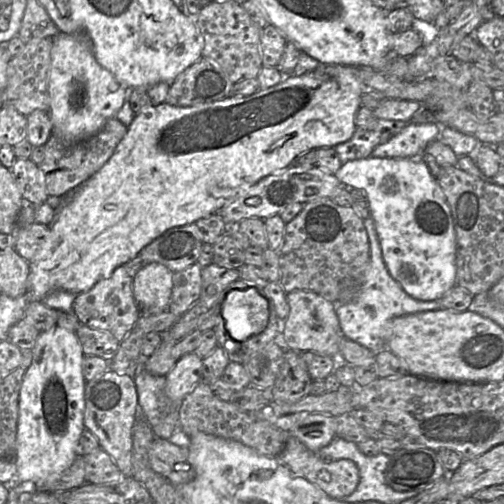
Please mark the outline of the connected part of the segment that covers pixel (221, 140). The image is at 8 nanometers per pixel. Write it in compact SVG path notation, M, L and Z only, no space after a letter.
M311 71L286 75L279 84L269 88L260 88L248 96L230 95L221 100L188 107L173 106L164 102L141 108L109 160L96 173L66 195L57 207L55 218L49 224L50 232L46 242L35 255L34 261L29 261L30 272L26 301L32 299L43 300L50 292L56 290L70 291L76 294L85 292L99 280L108 278L118 266L124 265L136 257L145 246L167 230L192 224L201 218L218 213L223 206L233 202L241 192L244 192L262 178L288 168L294 164L298 156L306 151L335 147L340 143L350 140L356 130L355 115L362 106L362 96L368 91L376 90L368 90L360 81L341 84L325 73L314 73Z

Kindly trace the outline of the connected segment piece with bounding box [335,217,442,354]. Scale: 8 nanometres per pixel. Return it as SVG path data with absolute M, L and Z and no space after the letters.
M371 217L363 220L369 246L370 262L363 283L357 288L357 296L346 303L335 305L342 336L366 347L374 354L387 348L391 335L391 321L399 316L442 309L439 300L420 301L409 296L389 274L383 261L380 243Z

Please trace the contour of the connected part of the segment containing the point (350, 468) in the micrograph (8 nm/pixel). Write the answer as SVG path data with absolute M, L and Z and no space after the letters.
M288 436L277 458L293 474L305 478L333 499L351 495L359 483L359 469L353 461L323 461L293 436Z

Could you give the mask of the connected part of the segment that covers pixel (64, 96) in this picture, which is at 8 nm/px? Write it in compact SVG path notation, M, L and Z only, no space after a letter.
M59 32L53 37L48 112L53 123L53 134L62 141L77 143L99 132L109 119L116 117L125 102L127 88L125 82L120 82L96 61L85 35Z

